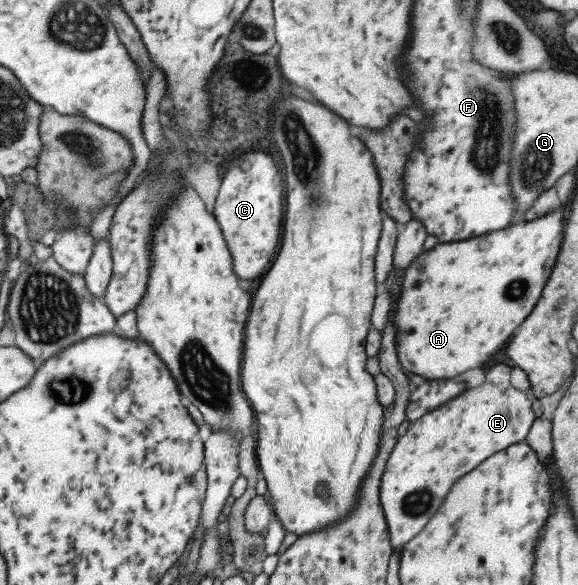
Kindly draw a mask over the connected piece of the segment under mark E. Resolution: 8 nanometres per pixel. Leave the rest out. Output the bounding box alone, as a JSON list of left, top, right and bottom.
[379,362,534,547]

